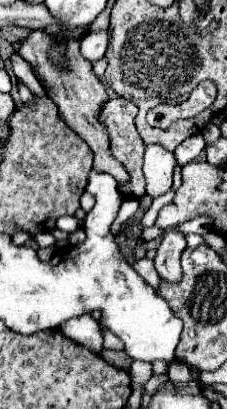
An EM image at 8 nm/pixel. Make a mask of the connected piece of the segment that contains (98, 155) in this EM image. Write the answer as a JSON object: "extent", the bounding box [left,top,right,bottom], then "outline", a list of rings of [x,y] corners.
{"extent":[17,30,129,186],"outline":[[[35,30],[35,32],[31,32],[27,38],[21,38],[21,48],[17,48],[17,52],[19,52],[19,56],[23,56],[23,58],[31,64],[35,76],[39,78],[39,82],[41,82],[41,86],[45,88],[47,96],[57,104],[59,114],[61,114],[61,118],[67,122],[67,126],[73,128],[73,132],[79,134],[79,136],[89,144],[89,148],[93,150],[93,156],[95,156],[93,170],[95,170],[95,172],[107,172],[107,174],[111,174],[111,176],[117,180],[117,186],[125,186],[125,184],[129,182],[129,174],[127,174],[127,170],[117,162],[117,158],[111,154],[107,128],[105,128],[105,124],[101,124],[101,120],[99,120],[99,112],[101,112],[103,104],[109,100],[109,94],[107,94],[105,86],[103,86],[101,80],[95,76],[91,62],[81,56],[81,52],[79,52],[79,42],[69,42],[69,44],[67,44],[69,72],[57,72],[57,68],[53,68],[53,64],[49,64],[49,58],[47,58],[49,40],[53,40],[49,34],[41,32],[41,30]]]}

